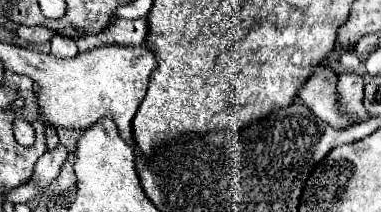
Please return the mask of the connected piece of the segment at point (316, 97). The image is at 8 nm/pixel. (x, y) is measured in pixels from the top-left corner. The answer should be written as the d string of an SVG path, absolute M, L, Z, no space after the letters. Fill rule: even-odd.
M317 67L307 83L299 89L299 101L329 125L347 127L347 121L343 121L343 117L335 113L335 81L337 73Z

